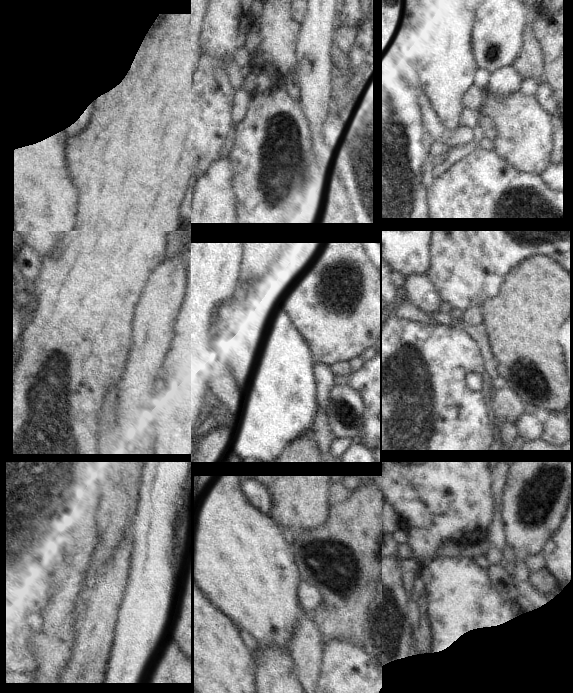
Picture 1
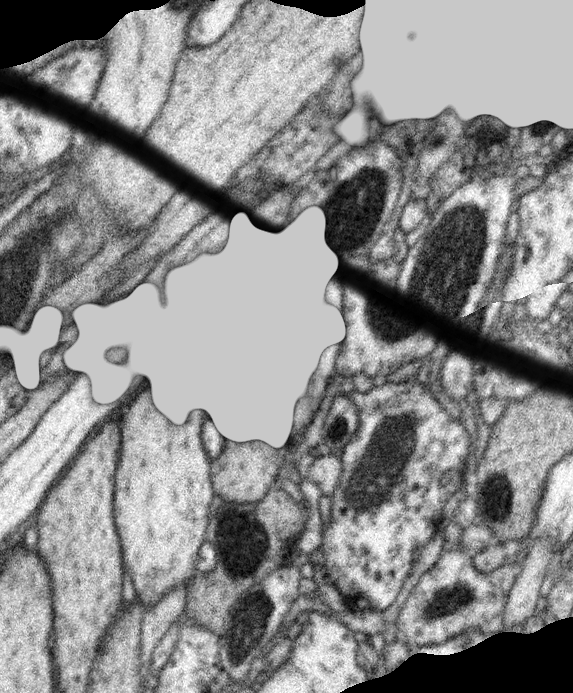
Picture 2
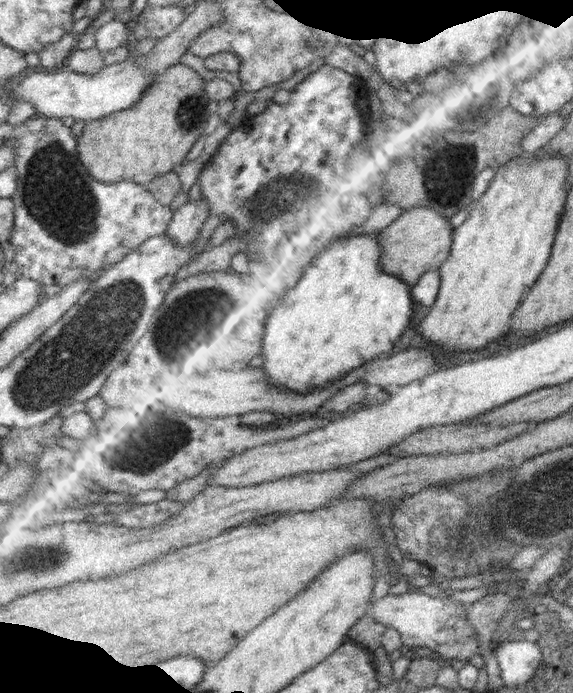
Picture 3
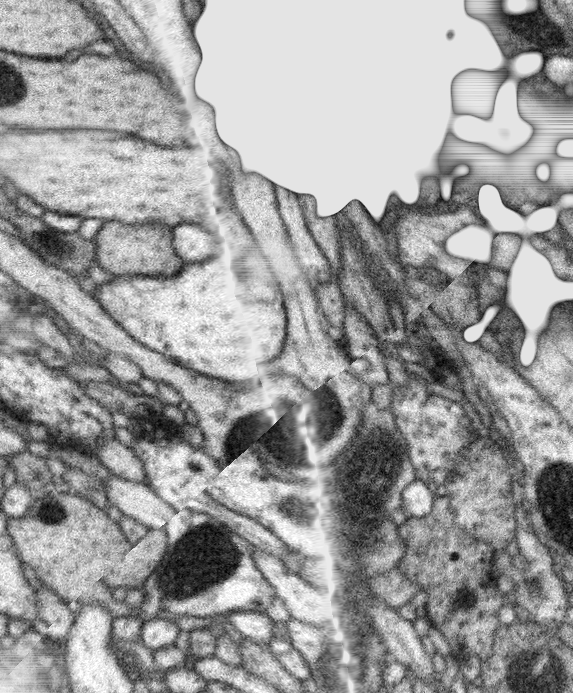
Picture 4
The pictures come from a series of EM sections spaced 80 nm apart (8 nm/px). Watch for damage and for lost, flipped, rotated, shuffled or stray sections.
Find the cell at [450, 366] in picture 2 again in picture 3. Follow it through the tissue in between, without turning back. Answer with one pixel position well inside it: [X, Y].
[185, 222]

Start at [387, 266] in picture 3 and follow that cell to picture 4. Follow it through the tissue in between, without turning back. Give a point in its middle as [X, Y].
[127, 249]

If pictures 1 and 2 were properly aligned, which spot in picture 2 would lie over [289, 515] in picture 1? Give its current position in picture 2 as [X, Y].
[229, 475]

